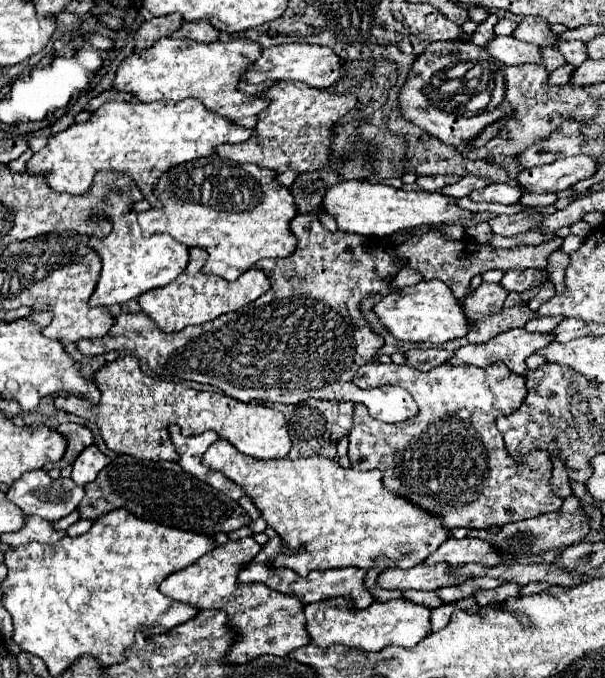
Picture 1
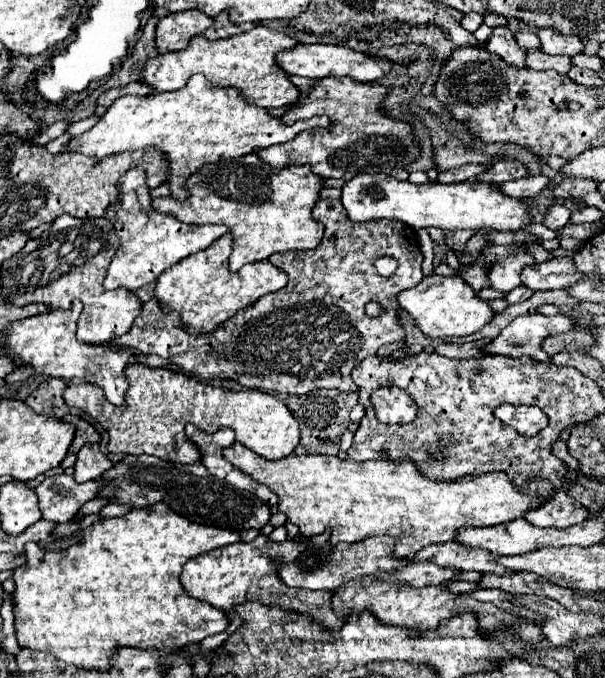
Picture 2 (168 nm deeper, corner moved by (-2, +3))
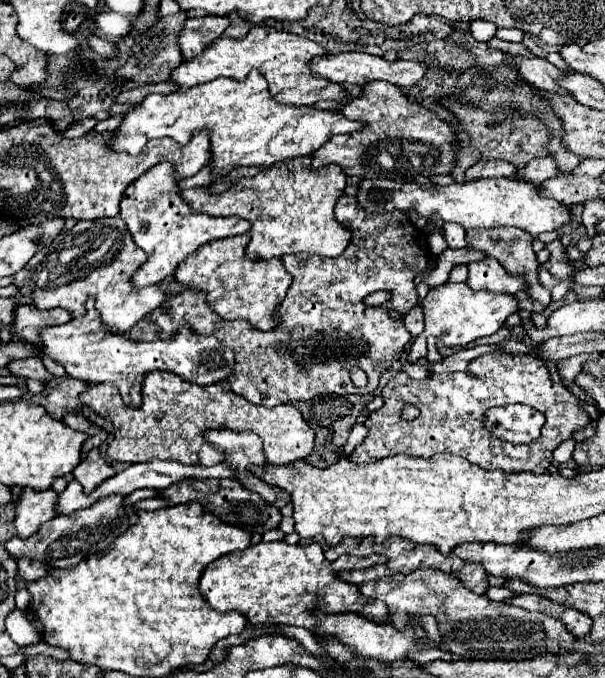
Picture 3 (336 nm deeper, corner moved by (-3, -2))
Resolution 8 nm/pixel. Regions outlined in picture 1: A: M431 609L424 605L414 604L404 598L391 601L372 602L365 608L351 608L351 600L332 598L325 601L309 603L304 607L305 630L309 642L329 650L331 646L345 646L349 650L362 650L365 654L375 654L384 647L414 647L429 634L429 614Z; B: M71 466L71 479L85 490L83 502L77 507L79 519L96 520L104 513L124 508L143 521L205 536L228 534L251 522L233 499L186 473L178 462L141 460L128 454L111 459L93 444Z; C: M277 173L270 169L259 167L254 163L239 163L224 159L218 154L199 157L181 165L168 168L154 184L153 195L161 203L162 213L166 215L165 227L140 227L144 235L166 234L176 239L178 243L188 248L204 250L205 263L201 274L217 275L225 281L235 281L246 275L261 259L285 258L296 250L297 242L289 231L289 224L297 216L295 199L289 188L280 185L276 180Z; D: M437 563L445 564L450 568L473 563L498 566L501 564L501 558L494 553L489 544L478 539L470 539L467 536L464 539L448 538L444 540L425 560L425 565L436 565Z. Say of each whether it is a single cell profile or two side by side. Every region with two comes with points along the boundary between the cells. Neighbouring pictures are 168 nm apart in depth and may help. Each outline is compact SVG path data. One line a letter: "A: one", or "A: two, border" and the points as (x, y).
A: one
B: two, border (111, 459), (94, 478), (82, 485)
C: one
D: one

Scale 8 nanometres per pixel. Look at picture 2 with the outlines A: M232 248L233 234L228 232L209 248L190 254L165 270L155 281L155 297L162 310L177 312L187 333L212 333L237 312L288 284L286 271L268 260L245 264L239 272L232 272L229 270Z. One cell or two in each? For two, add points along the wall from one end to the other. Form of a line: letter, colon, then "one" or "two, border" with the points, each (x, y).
A: one

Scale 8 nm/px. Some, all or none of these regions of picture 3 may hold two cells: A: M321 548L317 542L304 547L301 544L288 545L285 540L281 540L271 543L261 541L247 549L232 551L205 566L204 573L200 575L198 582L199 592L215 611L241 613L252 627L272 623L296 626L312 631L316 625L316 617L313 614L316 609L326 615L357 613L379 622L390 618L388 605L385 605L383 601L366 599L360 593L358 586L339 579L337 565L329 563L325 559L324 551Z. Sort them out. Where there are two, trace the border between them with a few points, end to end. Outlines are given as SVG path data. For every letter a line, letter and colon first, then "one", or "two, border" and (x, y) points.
A: one

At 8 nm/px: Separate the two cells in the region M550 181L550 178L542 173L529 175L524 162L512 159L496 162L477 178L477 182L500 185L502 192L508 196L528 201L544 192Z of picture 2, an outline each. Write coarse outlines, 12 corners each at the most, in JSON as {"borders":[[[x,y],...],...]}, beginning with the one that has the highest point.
{"borders":[[[506,159],[477,178],[502,185],[529,175],[520,160]],[[542,173],[527,175],[500,185],[514,198],[530,200],[548,188]]]}

